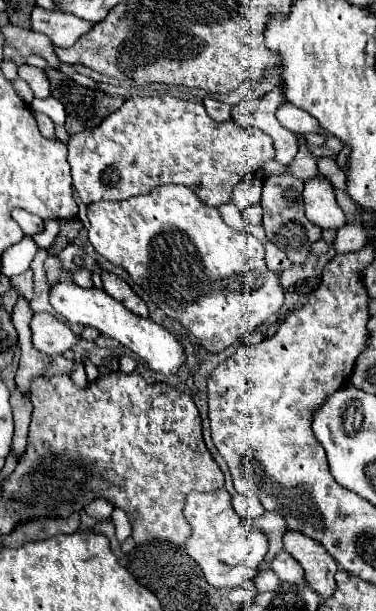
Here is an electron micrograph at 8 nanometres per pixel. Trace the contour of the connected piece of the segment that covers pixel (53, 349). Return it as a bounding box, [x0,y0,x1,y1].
[30,313,76,355]

